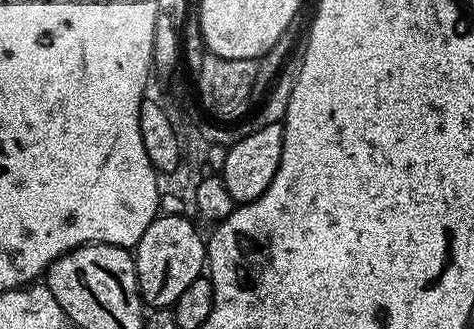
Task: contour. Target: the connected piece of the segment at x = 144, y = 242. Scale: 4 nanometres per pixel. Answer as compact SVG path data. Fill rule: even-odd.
M162 214L140 236L133 251L138 283L143 303L150 308L170 308L174 301L192 284L192 280L203 277L207 269L207 239L181 214Z

